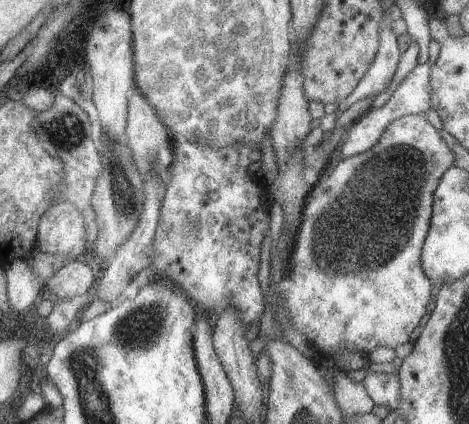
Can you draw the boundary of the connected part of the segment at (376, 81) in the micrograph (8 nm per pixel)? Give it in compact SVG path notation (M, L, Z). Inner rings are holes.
M385 13L381 19L379 47L375 59L356 85L356 88L344 100L339 102L338 110L336 110L337 118L351 104L366 99L375 100L376 96L388 88L396 72L398 62L400 62L401 55L396 41L397 37L390 27L392 22Z

